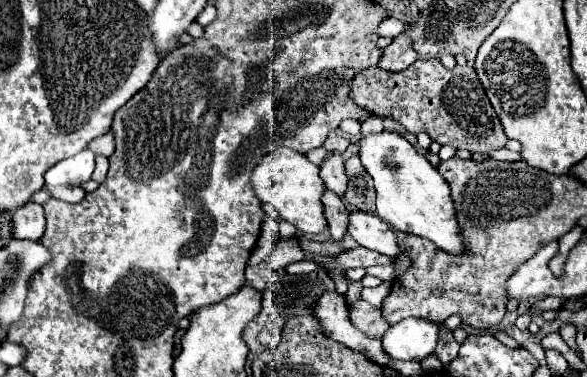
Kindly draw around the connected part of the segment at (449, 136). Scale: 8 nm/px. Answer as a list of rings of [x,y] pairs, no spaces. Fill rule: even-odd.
[[[428,60],[428,62],[414,62],[410,68],[402,72],[386,72],[380,68],[366,68],[354,74],[350,82],[350,100],[356,102],[356,106],[378,114],[378,116],[392,116],[396,118],[408,132],[420,134],[426,132],[434,142],[442,146],[452,146],[456,150],[468,150],[472,154],[484,154],[490,158],[494,150],[506,148],[508,136],[502,130],[502,124],[474,72],[472,66],[456,66],[454,70],[446,70],[440,60]]]

